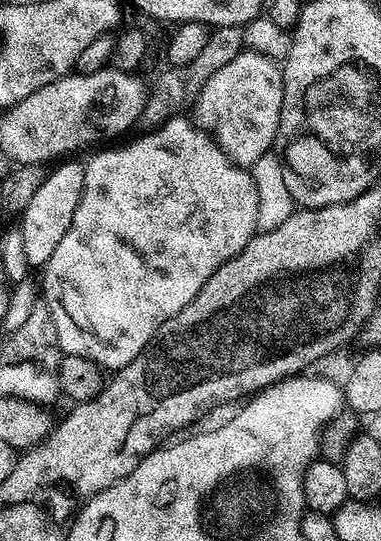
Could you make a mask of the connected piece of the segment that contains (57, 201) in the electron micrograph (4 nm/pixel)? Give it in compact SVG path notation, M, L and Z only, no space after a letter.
M62 160L53 167L54 171L43 177L40 188L32 192L32 200L20 211L20 229L24 236L24 253L28 255L28 264L32 268L45 267L46 262L56 252L60 240L64 240L64 232L72 228L72 216L76 216L76 204L80 204L80 196L84 192L85 165L78 160Z

